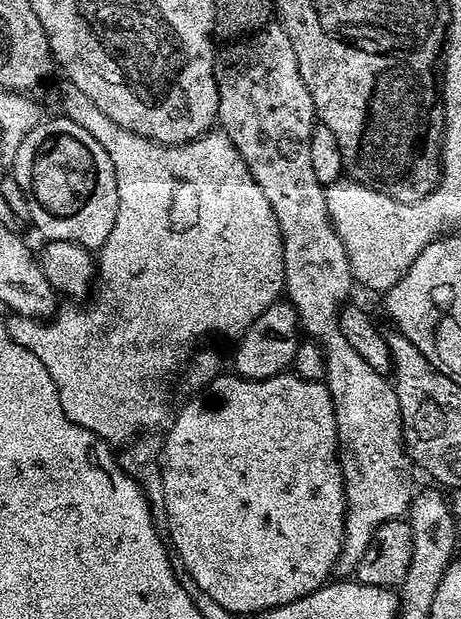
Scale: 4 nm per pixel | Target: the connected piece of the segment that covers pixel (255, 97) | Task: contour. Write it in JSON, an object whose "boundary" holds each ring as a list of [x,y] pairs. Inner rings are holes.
{"boundary":[[[269,22],[249,37],[220,47],[216,51],[214,60],[214,80],[218,90],[218,125],[229,136],[230,142],[241,152],[241,160],[245,160],[253,180],[261,188],[265,200],[269,200],[279,225],[279,231],[283,234],[283,288],[286,301],[290,302],[293,309],[296,310],[302,333],[309,336],[310,341],[318,343],[319,348],[323,351],[323,358],[326,362],[325,381],[327,391],[331,393],[333,412],[337,420],[337,436],[335,438],[339,441],[339,467],[343,470],[343,491],[345,492],[345,504],[347,505],[345,524],[343,525],[343,547],[339,553],[339,559],[335,561],[334,573],[339,576],[351,576],[354,575],[361,556],[365,556],[365,548],[369,548],[369,540],[373,540],[373,532],[377,532],[377,528],[381,528],[381,524],[385,524],[389,520],[403,518],[408,513],[413,497],[413,489],[411,490],[413,463],[410,454],[407,453],[407,445],[403,442],[403,421],[401,420],[401,408],[397,400],[397,392],[394,385],[384,375],[373,372],[373,368],[369,368],[369,364],[365,364],[365,360],[361,360],[361,356],[357,356],[356,350],[349,345],[349,340],[345,340],[345,336],[341,336],[339,331],[339,312],[344,303],[350,299],[347,297],[351,294],[351,286],[353,287],[353,275],[349,264],[349,256],[345,252],[345,244],[341,240],[341,236],[335,231],[335,225],[331,223],[324,183],[317,180],[317,175],[313,173],[313,163],[309,161],[309,140],[317,119],[312,96],[309,95],[309,90],[301,78],[300,69],[297,66],[296,52],[288,34],[284,32],[279,23]]]}

